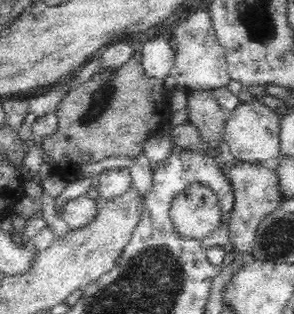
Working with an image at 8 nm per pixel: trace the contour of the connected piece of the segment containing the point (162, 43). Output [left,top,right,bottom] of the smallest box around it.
[143,36,175,80]

